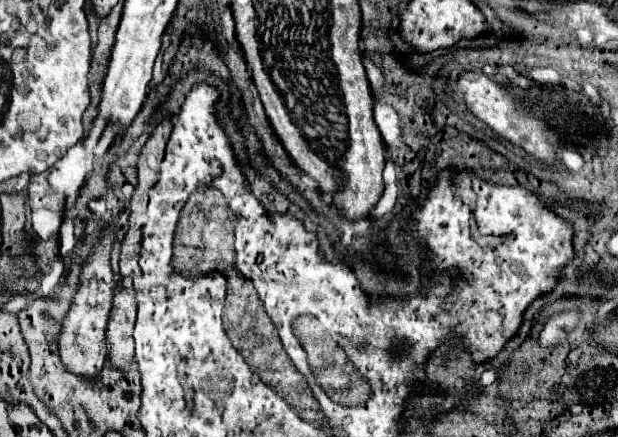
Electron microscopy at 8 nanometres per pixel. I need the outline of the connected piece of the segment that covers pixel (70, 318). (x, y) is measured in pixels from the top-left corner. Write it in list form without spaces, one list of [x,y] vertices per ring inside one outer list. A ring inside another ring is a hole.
[[[109,231],[103,239],[101,245],[91,251],[91,255],[83,261],[83,275],[81,275],[81,289],[73,299],[73,307],[69,315],[63,321],[63,331],[59,337],[59,355],[61,361],[65,363],[67,371],[81,375],[83,379],[97,379],[101,375],[105,357],[107,357],[107,343],[105,343],[105,331],[107,323],[111,319],[113,311],[113,299],[117,291],[115,277],[109,267],[109,253],[113,245],[113,233]]]

